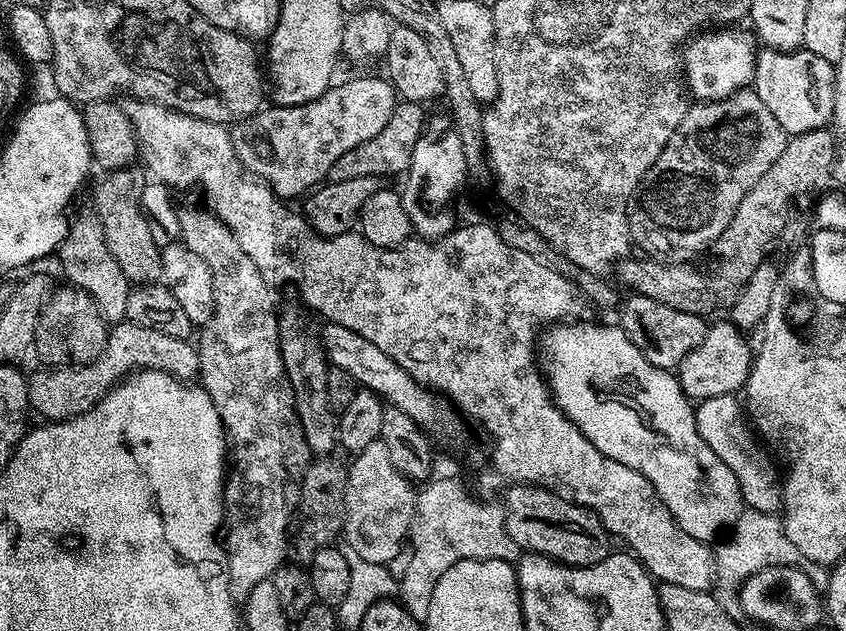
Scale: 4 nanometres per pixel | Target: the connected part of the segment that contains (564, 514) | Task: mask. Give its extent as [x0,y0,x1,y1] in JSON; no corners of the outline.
[502,482,609,568]

